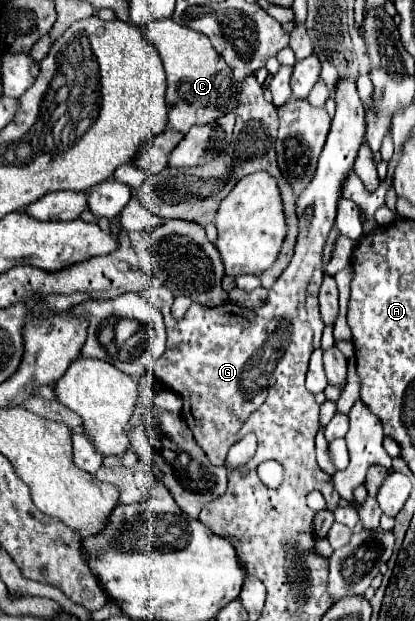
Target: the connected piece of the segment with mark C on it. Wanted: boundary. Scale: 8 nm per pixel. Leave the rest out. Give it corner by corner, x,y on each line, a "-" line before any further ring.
159,19
145,27
149,43
157,49
167,73
167,127
187,133
193,125
209,123
237,107
237,87
225,59
213,49
209,37
177,25
173,19

